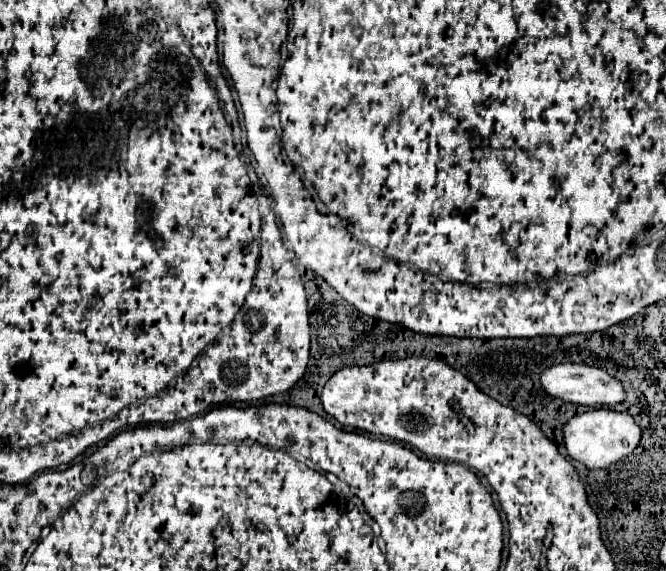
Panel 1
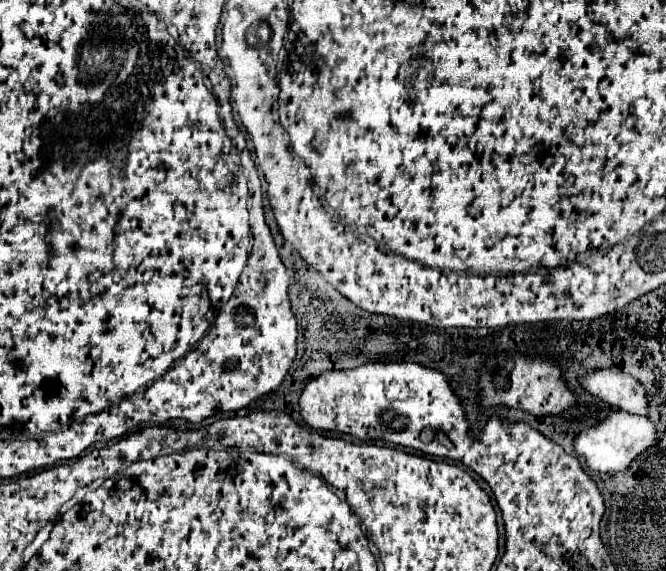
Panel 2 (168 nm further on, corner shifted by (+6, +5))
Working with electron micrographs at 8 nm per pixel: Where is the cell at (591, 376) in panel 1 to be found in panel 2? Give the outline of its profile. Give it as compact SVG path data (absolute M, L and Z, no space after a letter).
M594 371L582 379L582 387L592 397L632 415L646 417L650 413L650 401L644 385L622 371Z

